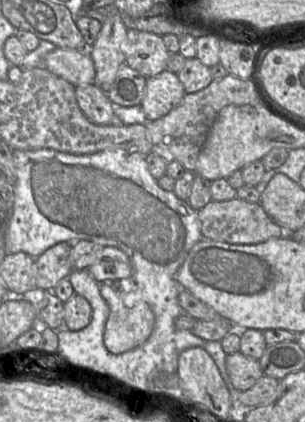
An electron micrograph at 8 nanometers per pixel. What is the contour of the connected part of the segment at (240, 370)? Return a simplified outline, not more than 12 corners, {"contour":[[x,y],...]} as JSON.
{"contour":[[240,351],[226,356],[233,391],[247,391],[264,376],[259,360]]}

